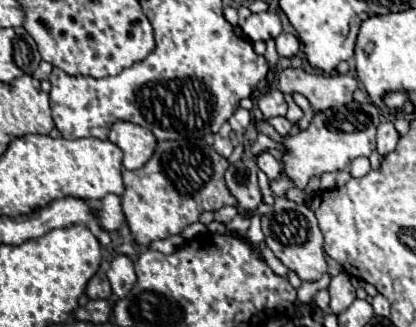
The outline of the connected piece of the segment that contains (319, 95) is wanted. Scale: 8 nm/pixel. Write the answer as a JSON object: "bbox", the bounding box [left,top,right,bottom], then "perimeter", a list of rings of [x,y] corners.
{"bbox":[277,67,357,111],"perimeter":[[[287,67],[279,75],[277,89],[281,93],[301,93],[315,111],[323,111],[351,103],[357,79],[353,75],[319,75]]]}

